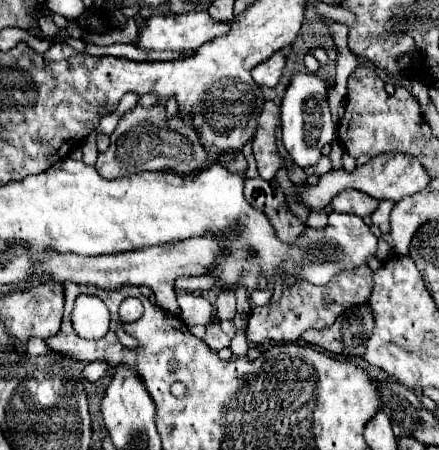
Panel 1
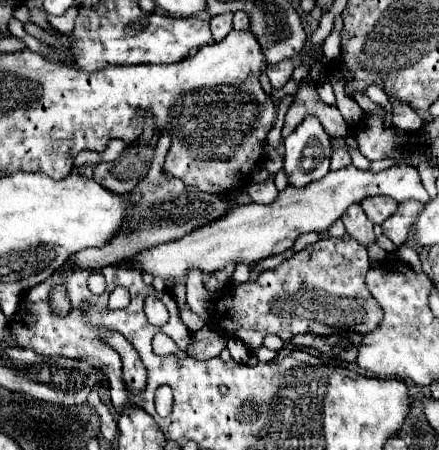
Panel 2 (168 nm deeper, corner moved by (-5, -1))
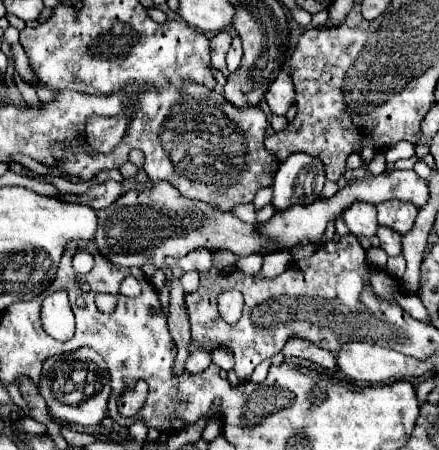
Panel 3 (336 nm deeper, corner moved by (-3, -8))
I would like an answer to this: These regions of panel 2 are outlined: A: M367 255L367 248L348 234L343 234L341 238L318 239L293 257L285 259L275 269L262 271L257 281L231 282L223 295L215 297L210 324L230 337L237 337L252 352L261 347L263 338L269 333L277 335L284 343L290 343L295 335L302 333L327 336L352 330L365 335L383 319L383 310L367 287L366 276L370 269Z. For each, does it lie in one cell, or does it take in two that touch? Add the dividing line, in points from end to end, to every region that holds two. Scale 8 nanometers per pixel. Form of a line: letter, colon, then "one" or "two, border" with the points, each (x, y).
A: one

